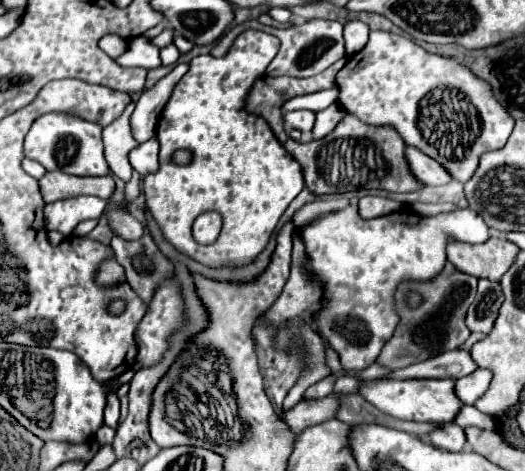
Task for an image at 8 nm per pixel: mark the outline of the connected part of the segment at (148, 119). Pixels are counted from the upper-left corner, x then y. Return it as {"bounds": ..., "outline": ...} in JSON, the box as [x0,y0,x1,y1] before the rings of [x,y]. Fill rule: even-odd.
{"bounds":[131,63,189,143],"outline":[[[177,63],[177,67],[165,79],[161,79],[153,89],[141,93],[137,107],[131,115],[131,131],[137,143],[143,143],[155,135],[161,109],[169,101],[173,87],[185,75],[187,69],[189,69],[187,63]]]}

